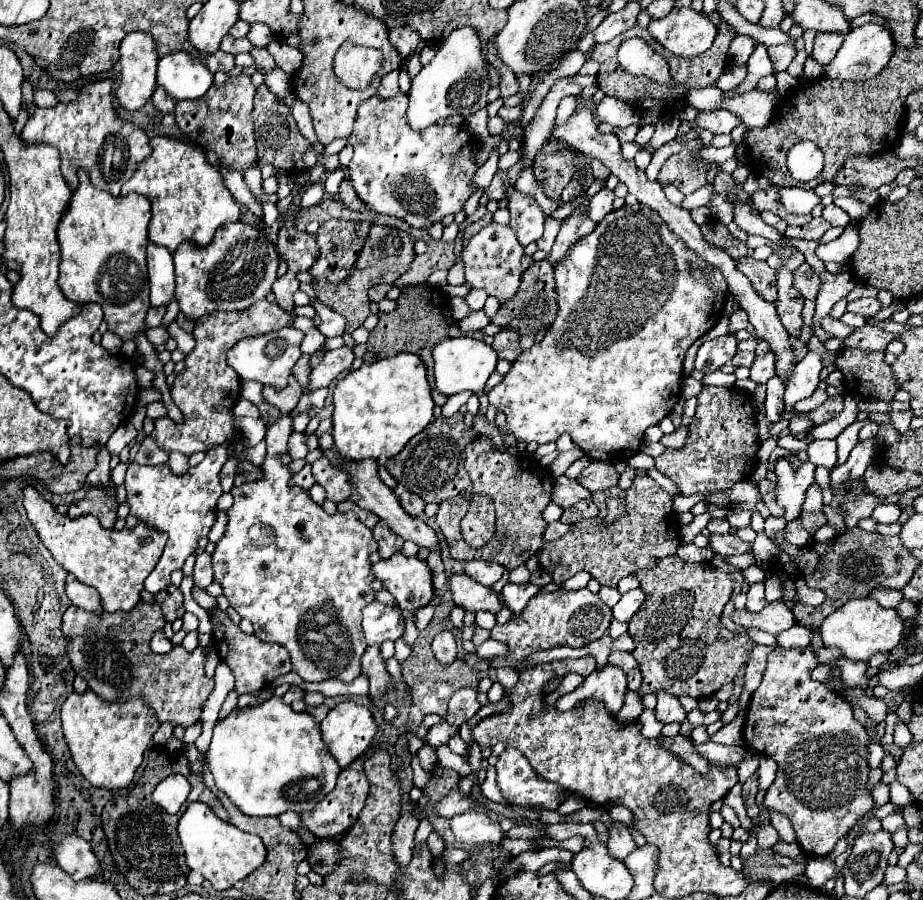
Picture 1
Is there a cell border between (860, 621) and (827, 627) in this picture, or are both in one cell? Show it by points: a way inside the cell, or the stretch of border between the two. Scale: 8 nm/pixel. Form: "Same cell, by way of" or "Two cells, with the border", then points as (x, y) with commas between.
Same cell, by way of (843, 620)

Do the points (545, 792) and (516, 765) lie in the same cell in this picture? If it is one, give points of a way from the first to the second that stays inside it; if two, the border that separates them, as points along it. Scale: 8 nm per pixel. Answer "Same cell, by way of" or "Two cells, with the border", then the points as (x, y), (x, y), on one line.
Same cell, by way of (531, 796), (508, 782)

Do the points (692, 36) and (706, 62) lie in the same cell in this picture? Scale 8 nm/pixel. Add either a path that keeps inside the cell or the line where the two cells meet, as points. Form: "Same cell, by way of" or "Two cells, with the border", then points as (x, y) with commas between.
Two cells, with the border (655, 41), (658, 41), (673, 55), (693, 58), (709, 50), (717, 36), (717, 26)

